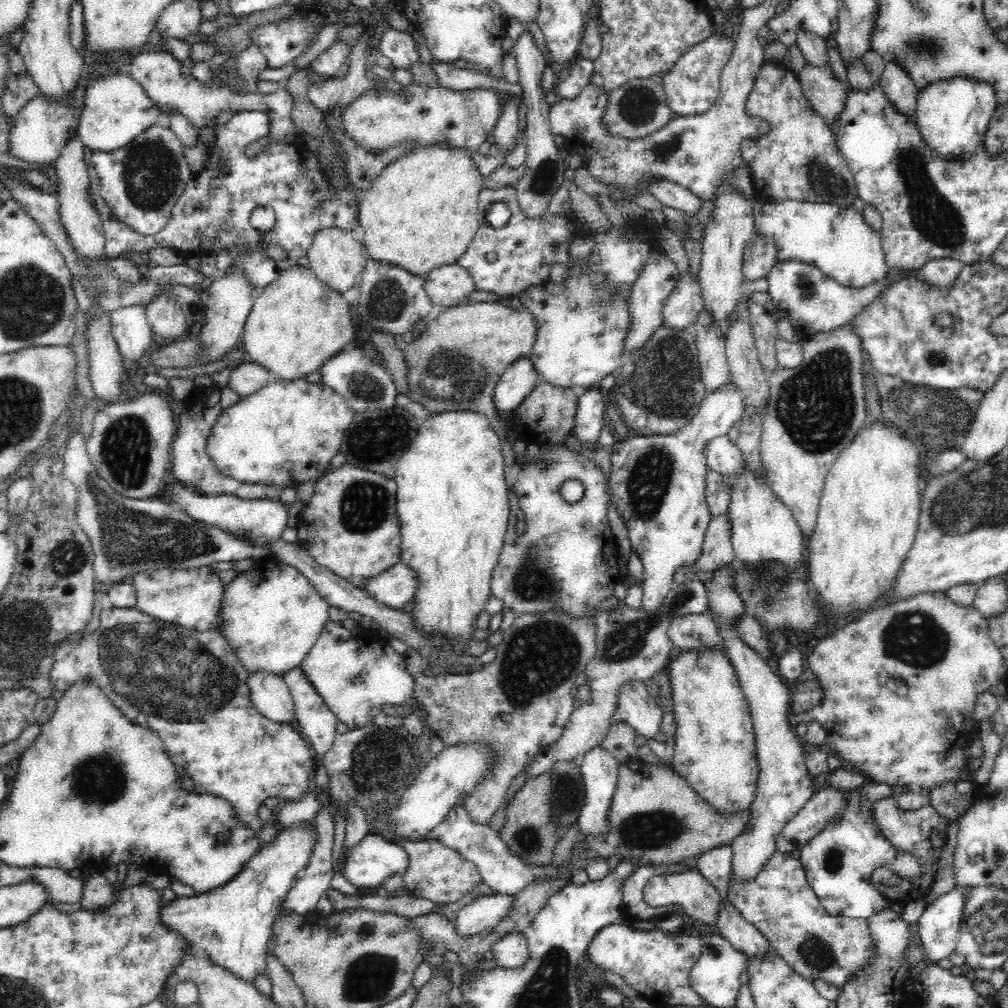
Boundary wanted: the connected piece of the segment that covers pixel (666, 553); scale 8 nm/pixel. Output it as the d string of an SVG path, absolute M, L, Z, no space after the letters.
M728 381L724 383L717 391L707 394L704 400L700 404L698 412L692 417L692 420L688 424L682 426L678 432L674 434L654 434L654 436L642 436L642 435L632 435L628 440L622 440L614 442L611 456L611 468L610 468L610 480L611 480L611 501L616 507L620 518L624 521L627 526L630 542L632 548L636 550L637 556L642 561L643 565L643 580L640 582L642 588L642 606L641 609L645 612L656 612L658 606L663 602L664 598L668 596L671 588L674 586L672 581L674 572L676 569L685 566L690 568L696 560L699 559L703 540L705 537L706 529L708 528L709 522L712 516L710 516L708 505L706 502L706 481L707 481L707 464L706 459L704 459L705 446L708 441L712 439L724 436L728 434L728 430L732 428L733 424L742 418L742 412L744 412L744 401L742 401L742 394L738 393L736 389L736 383L734 381Z

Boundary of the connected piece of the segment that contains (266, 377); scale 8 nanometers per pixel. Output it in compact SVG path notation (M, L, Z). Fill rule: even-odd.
M242 363L231 370L228 386L241 397L246 397L272 381L272 374L262 365Z

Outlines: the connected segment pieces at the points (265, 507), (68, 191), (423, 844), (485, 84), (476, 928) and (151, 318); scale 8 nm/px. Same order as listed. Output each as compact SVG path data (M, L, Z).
M178 486L176 498L180 506L186 508L186 514L202 523L218 527L229 535L236 535L240 540L245 540L250 546L259 546L261 550L266 549L271 542L274 542L284 528L288 518L288 508L280 499L242 499L234 495L220 494L220 496L206 496L201 491L188 486Z
M79 132L71 136L60 151L60 156L55 160L54 170L56 171L56 196L60 202L60 217L63 218L64 228L76 248L76 253L80 253L84 261L90 261L105 257L106 240L101 214L97 212L97 208L93 208L91 200L91 185L88 165L84 161L84 148Z
M410 841L397 843L408 855L408 866L401 874L405 888L418 898L434 904L450 904L460 900L474 886L483 882L475 863L466 860L457 850L452 850L438 841Z
M434 58L430 62L441 87L456 91L489 88L499 91L508 90L514 94L519 94L522 91L519 83L509 83L502 79L488 78L488 75L482 72L472 72L465 68L459 69L453 63L438 61Z
M498 893L478 896L458 911L454 922L456 933L470 938L498 926L512 908L512 900L513 896Z
M156 295L145 312L157 344L176 342L188 327L187 318L172 295Z

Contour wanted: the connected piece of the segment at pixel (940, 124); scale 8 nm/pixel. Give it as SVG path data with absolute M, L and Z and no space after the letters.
M952 76L929 81L918 90L915 115L923 140L932 152L940 156L961 156L972 153L983 142L996 108L994 84L970 76Z

